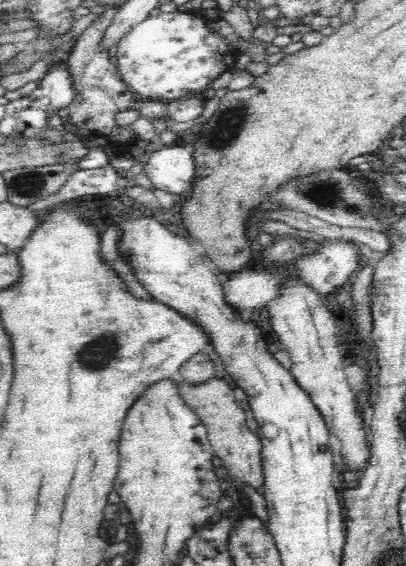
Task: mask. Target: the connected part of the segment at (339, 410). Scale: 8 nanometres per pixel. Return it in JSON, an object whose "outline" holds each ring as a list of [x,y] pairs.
{"outline":[[[290,280],[280,286],[280,298],[268,304],[268,312],[272,329],[293,361],[290,374],[294,376],[298,387],[306,392],[314,407],[318,408],[326,424],[336,467],[341,468],[343,473],[358,470],[365,472],[372,462],[373,452],[369,423],[359,406],[358,394],[351,390],[346,381],[342,363],[347,352],[338,347],[337,317],[334,311],[311,288]]]}

